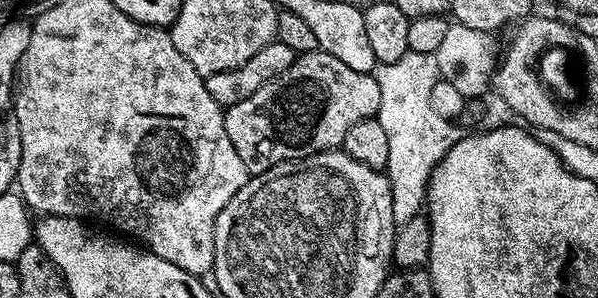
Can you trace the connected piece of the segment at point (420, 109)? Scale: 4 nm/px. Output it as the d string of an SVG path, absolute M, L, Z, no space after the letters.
M408 51L398 61L377 64L373 75L379 87L379 109L376 118L389 138L389 160L384 171L391 186L391 216L394 217L396 226L401 227L423 212L422 205L424 203L425 206L427 200L428 181L433 169L453 145L463 138L464 131L453 120L437 114L431 106L432 88L441 78L436 55Z

